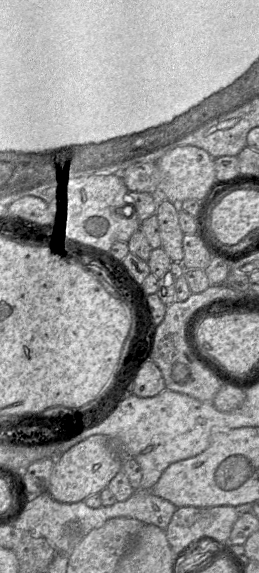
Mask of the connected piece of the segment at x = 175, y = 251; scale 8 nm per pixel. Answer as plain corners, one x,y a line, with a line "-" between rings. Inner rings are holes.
160,199
155,215
159,221
162,248
172,262
182,262
185,234
179,224
179,205
167,199

